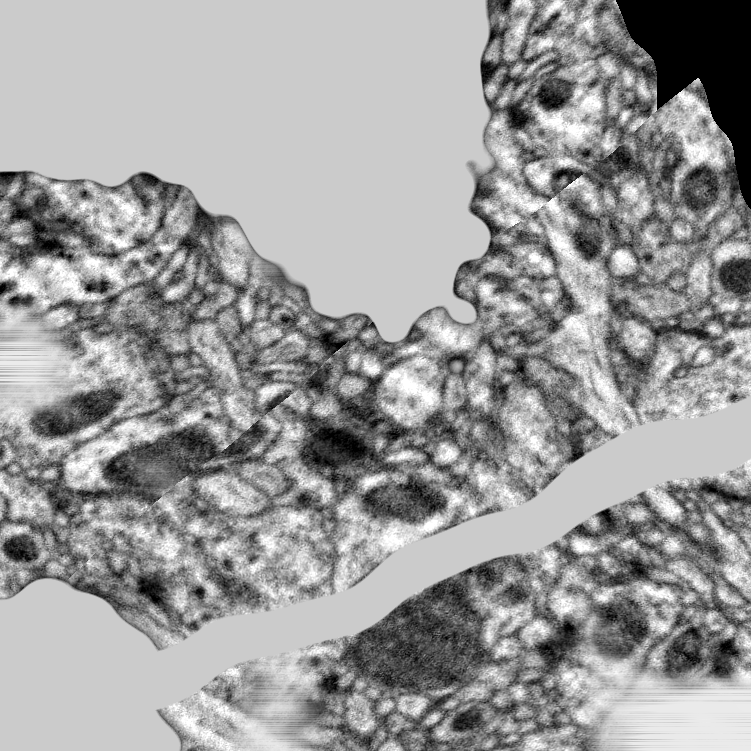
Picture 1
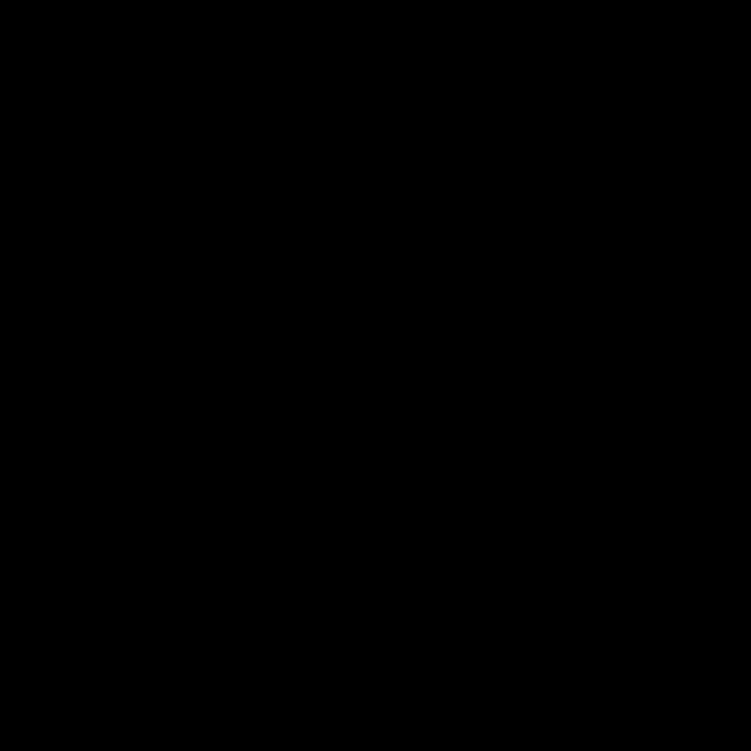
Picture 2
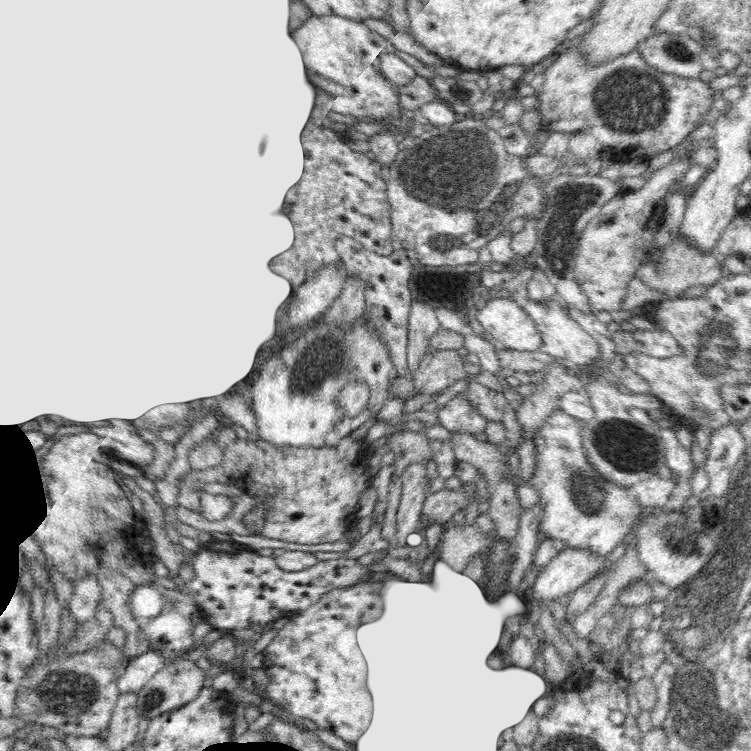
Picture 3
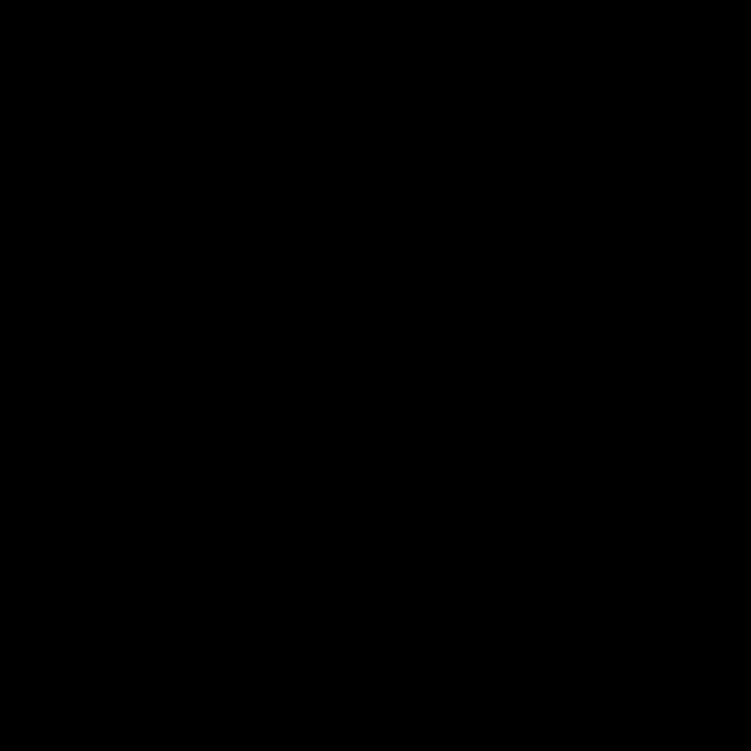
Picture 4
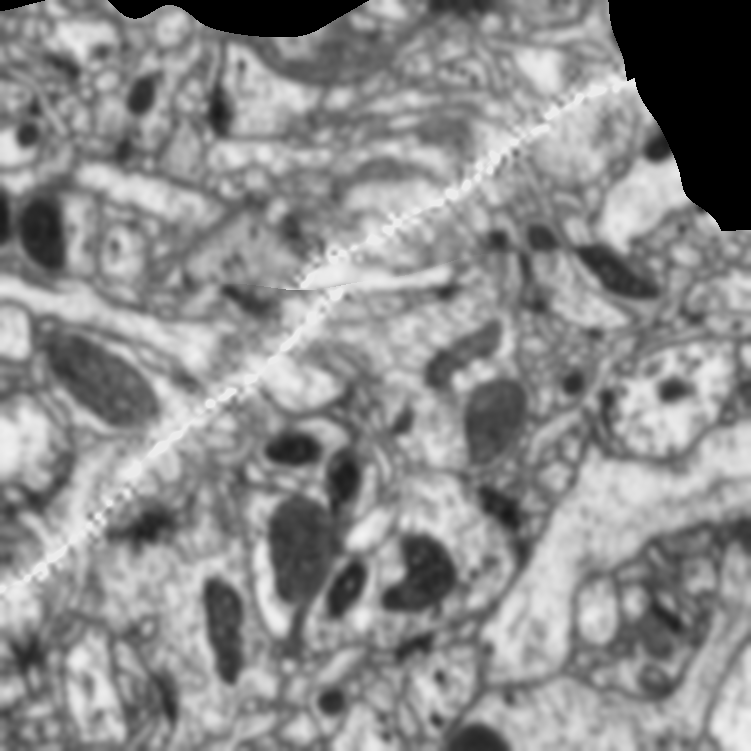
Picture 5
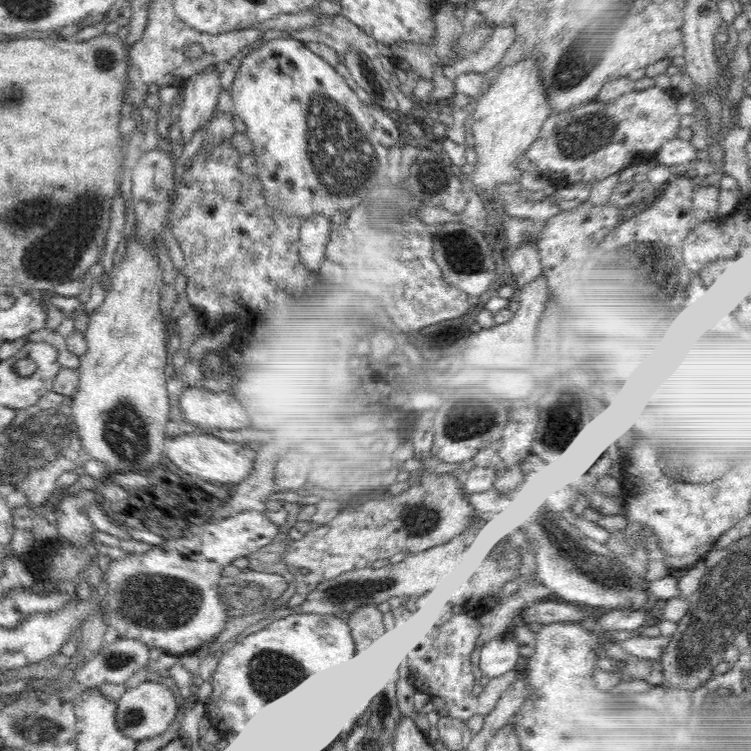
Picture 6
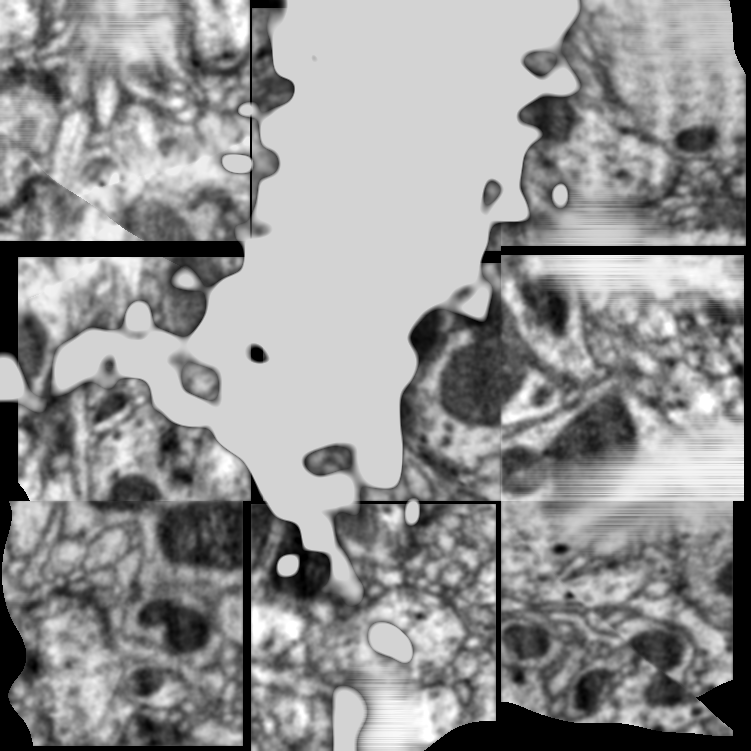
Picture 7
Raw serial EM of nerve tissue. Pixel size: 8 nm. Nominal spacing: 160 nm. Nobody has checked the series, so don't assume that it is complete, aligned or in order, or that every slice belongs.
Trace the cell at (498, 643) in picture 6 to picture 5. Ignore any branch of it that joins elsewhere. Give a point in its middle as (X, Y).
(11, 337)

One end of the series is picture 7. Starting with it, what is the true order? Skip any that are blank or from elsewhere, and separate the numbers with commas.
7, 5, 1, 3, 6

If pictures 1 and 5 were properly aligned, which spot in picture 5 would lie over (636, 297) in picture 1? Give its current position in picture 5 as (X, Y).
(166, 141)

